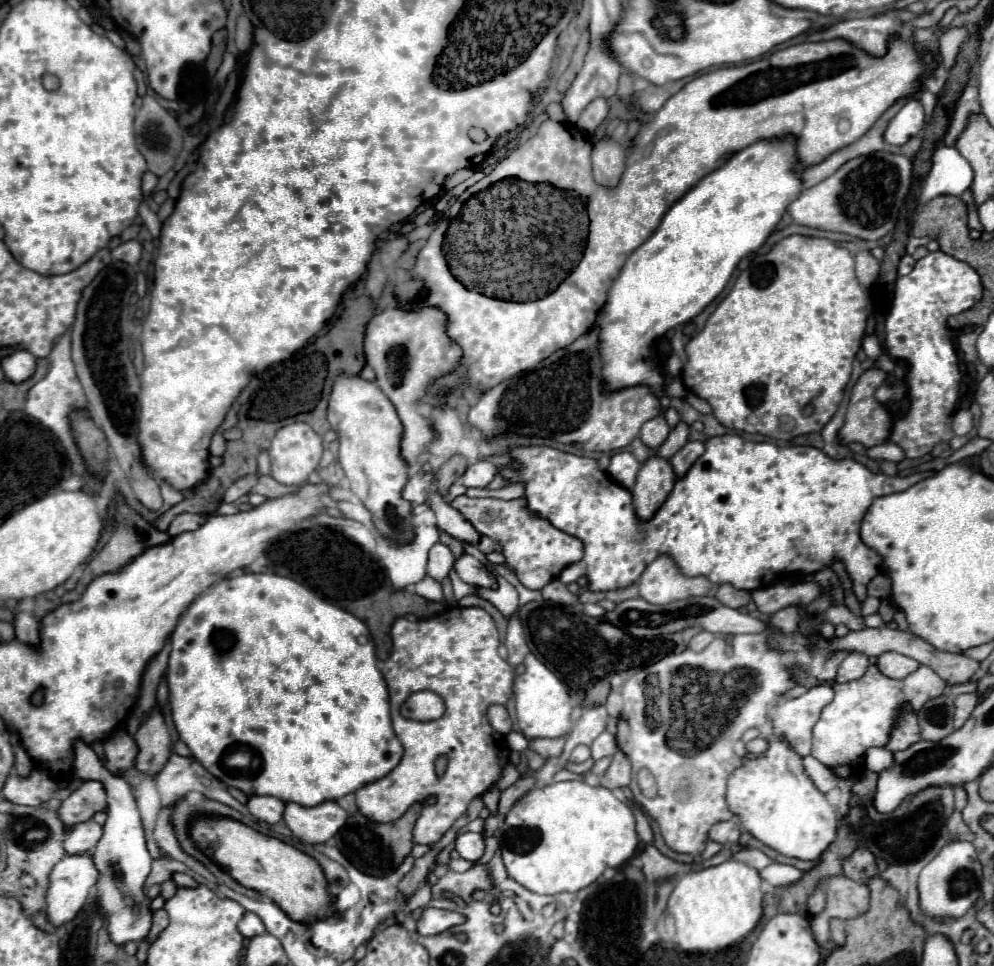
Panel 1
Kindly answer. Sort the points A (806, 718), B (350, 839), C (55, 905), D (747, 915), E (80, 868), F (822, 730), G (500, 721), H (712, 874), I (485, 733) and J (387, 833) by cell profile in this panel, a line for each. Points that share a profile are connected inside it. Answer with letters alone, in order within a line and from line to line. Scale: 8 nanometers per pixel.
A
B J
C E
D H
F
G
I

